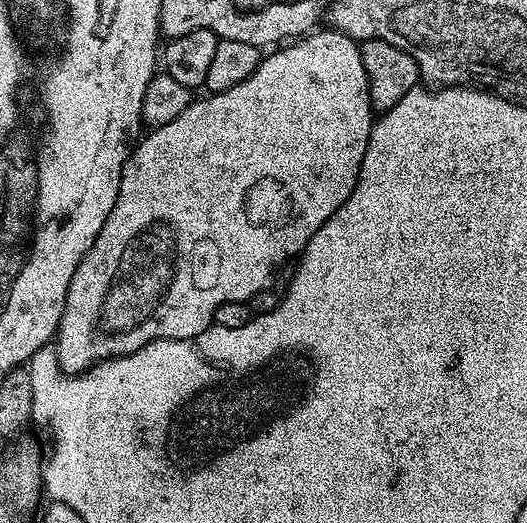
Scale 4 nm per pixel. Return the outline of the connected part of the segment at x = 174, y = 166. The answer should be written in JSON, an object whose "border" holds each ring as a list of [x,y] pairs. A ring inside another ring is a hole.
{"border":[[[323,28],[315,29],[307,35],[291,41],[289,44],[283,45],[273,52],[267,53],[265,57],[263,57],[261,64],[256,68],[256,72],[252,72],[252,76],[248,76],[248,80],[236,84],[236,88],[228,88],[219,94],[205,96],[206,98],[200,99],[199,102],[198,99],[191,101],[190,106],[184,108],[184,112],[180,112],[180,116],[176,116],[176,120],[168,120],[168,124],[153,127],[153,129],[149,131],[150,135],[148,135],[146,139],[143,137],[141,141],[131,149],[130,158],[124,164],[122,175],[120,176],[120,192],[116,196],[116,204],[112,204],[112,212],[108,212],[108,220],[104,220],[104,228],[100,228],[100,236],[96,236],[96,240],[92,244],[90,251],[84,256],[84,260],[80,260],[80,264],[76,268],[76,276],[72,276],[72,284],[68,286],[68,296],[66,297],[64,312],[62,313],[62,319],[58,325],[56,335],[58,366],[67,375],[84,374],[87,370],[97,366],[99,362],[108,362],[112,358],[127,358],[129,354],[134,354],[140,348],[147,346],[149,342],[155,342],[156,340],[184,340],[185,338],[200,336],[200,332],[207,330],[213,323],[214,313],[216,312],[216,308],[220,308],[220,304],[228,304],[229,302],[247,303],[250,297],[256,295],[256,292],[263,290],[264,282],[262,282],[262,278],[272,277],[274,274],[274,266],[280,265],[281,262],[286,262],[289,258],[291,258],[291,260],[297,259],[299,255],[301,255],[302,249],[308,244],[308,240],[312,240],[312,236],[316,231],[345,204],[348,200],[348,196],[352,196],[352,192],[358,183],[358,173],[362,167],[364,152],[368,148],[370,128],[376,121],[376,111],[374,105],[370,103],[368,72],[364,72],[361,45],[342,33],[341,30],[333,28],[322,29]]]}

